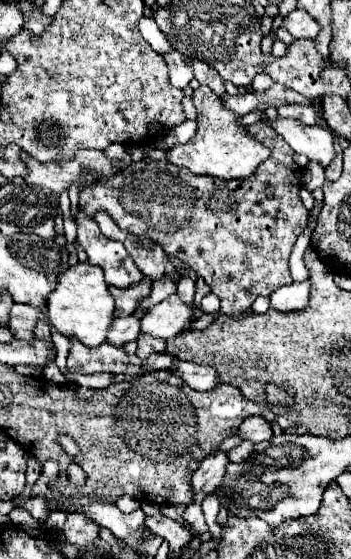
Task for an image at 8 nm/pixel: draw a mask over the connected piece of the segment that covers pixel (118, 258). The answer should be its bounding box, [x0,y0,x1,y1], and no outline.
[76,212,146,288]

